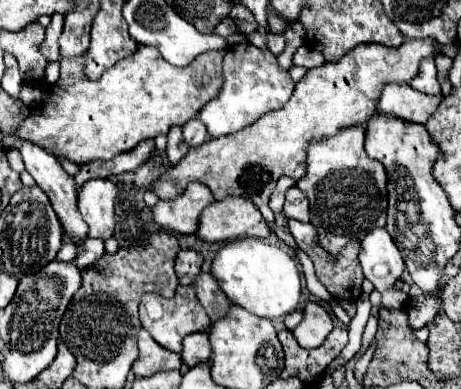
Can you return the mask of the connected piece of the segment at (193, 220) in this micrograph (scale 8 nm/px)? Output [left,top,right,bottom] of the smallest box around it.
[152,182,214,234]

